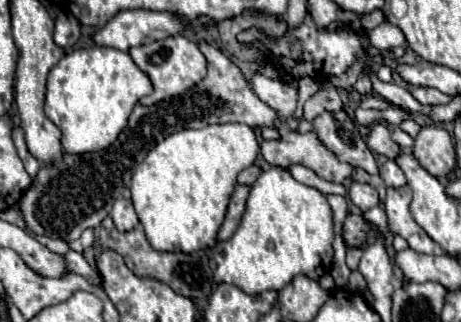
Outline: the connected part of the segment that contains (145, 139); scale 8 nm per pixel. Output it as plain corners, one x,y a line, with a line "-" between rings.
200,41
200,51
208,59
208,75
198,85
190,87
182,95
150,107
136,105
130,113
126,129
108,149
86,155
66,153
60,163
44,165
40,169
36,181
20,201
24,221
34,233
48,235
52,239
74,241
82,235
82,231
98,229
102,219
110,213
116,189
120,185
122,189
124,185
130,185
134,167
146,157
150,147
160,143
166,135
182,129
206,127
210,123
246,123
248,127
274,127
276,131
286,127
280,115
250,91
250,85
246,83
240,69
228,57
224,57
218,47

